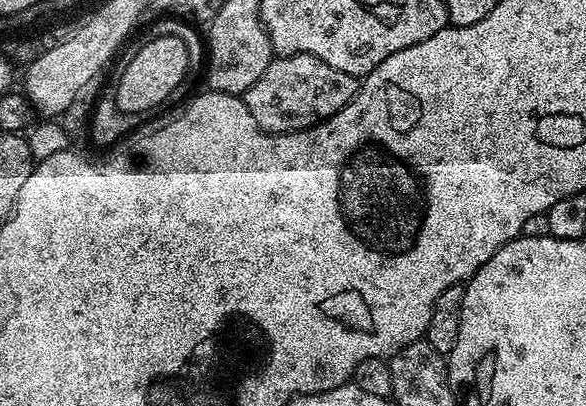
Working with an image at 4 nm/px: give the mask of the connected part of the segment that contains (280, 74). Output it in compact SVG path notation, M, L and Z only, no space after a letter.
M300 53L274 56L259 79L251 83L243 100L247 111L251 111L251 119L255 119L264 133L303 133L312 125L319 125L329 120L331 115L343 111L343 107L356 97L358 88L358 78L347 75L347 71L339 71L331 67L331 63L323 63L323 59L313 53Z

